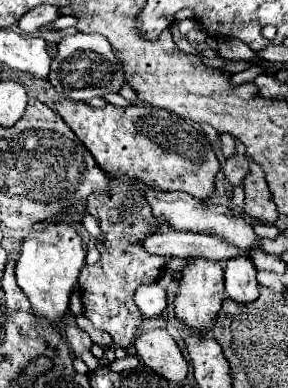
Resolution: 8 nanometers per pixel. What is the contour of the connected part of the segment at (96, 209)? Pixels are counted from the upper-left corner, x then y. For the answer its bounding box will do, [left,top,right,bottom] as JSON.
[56,101,222,349]

